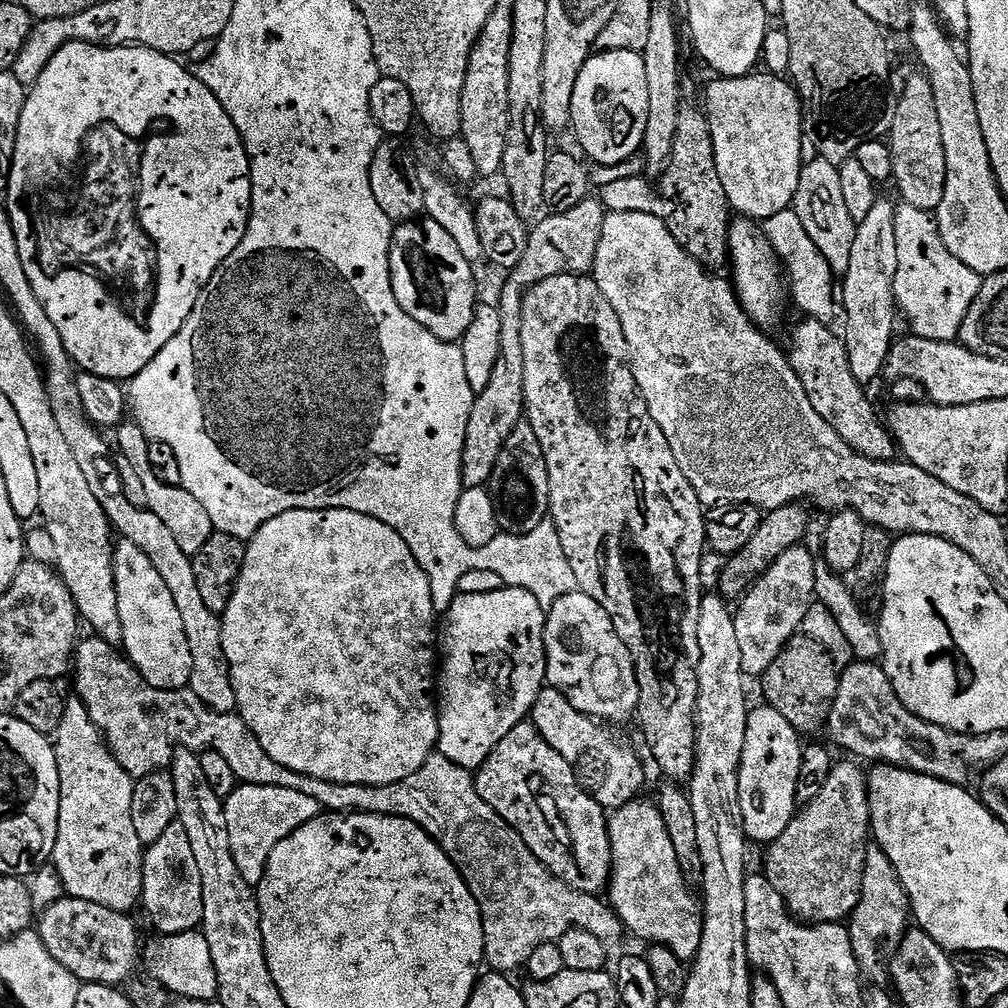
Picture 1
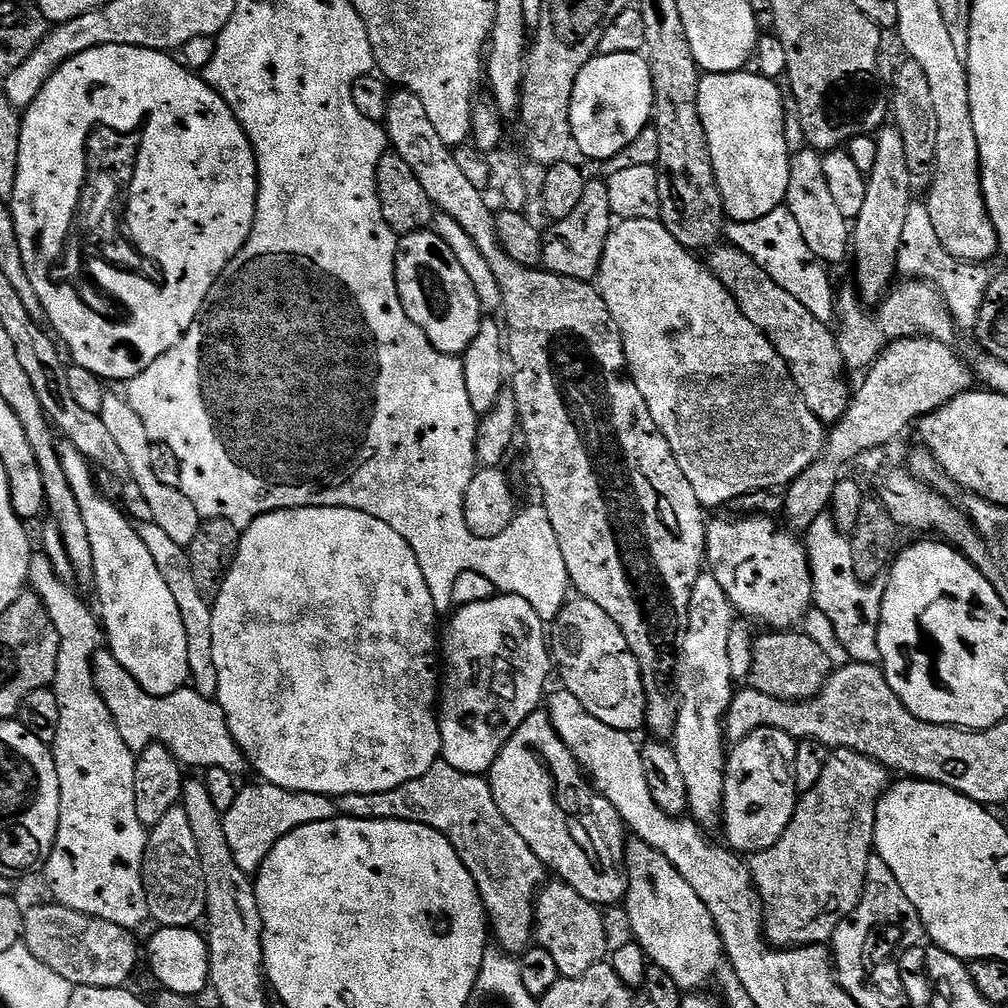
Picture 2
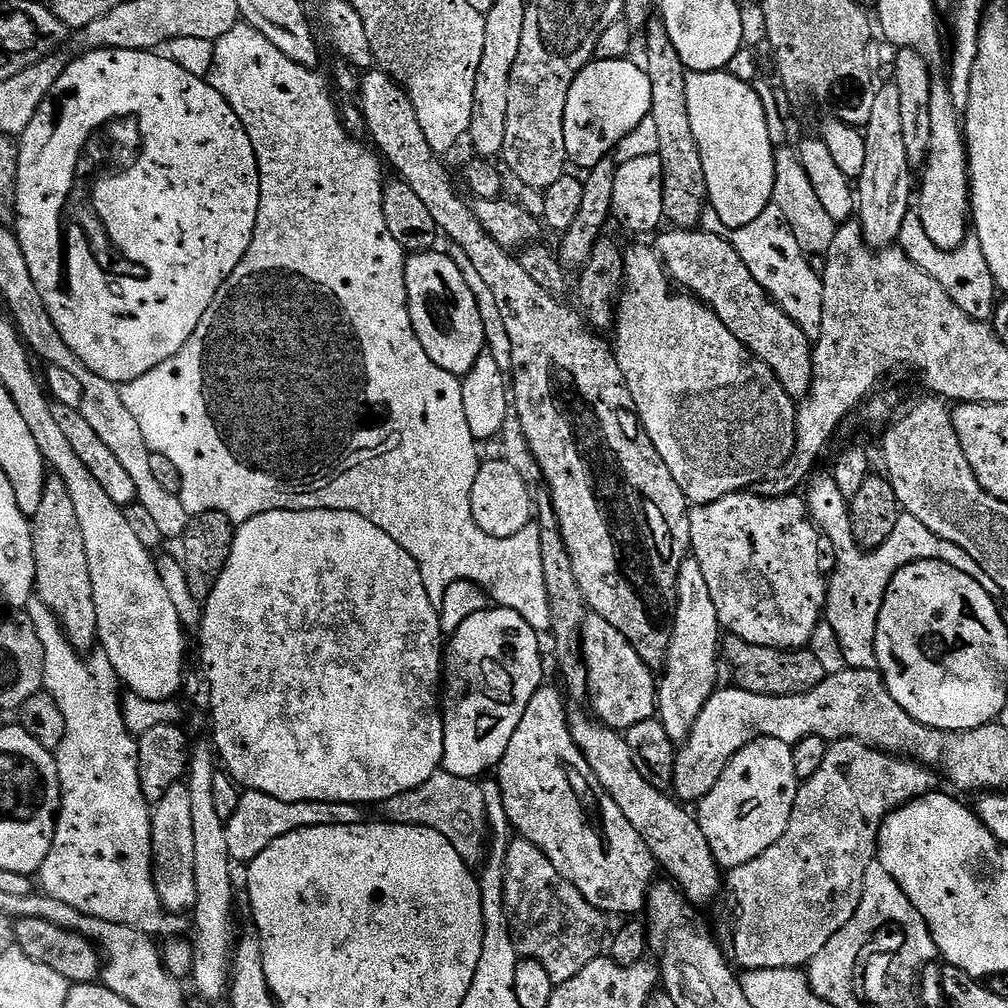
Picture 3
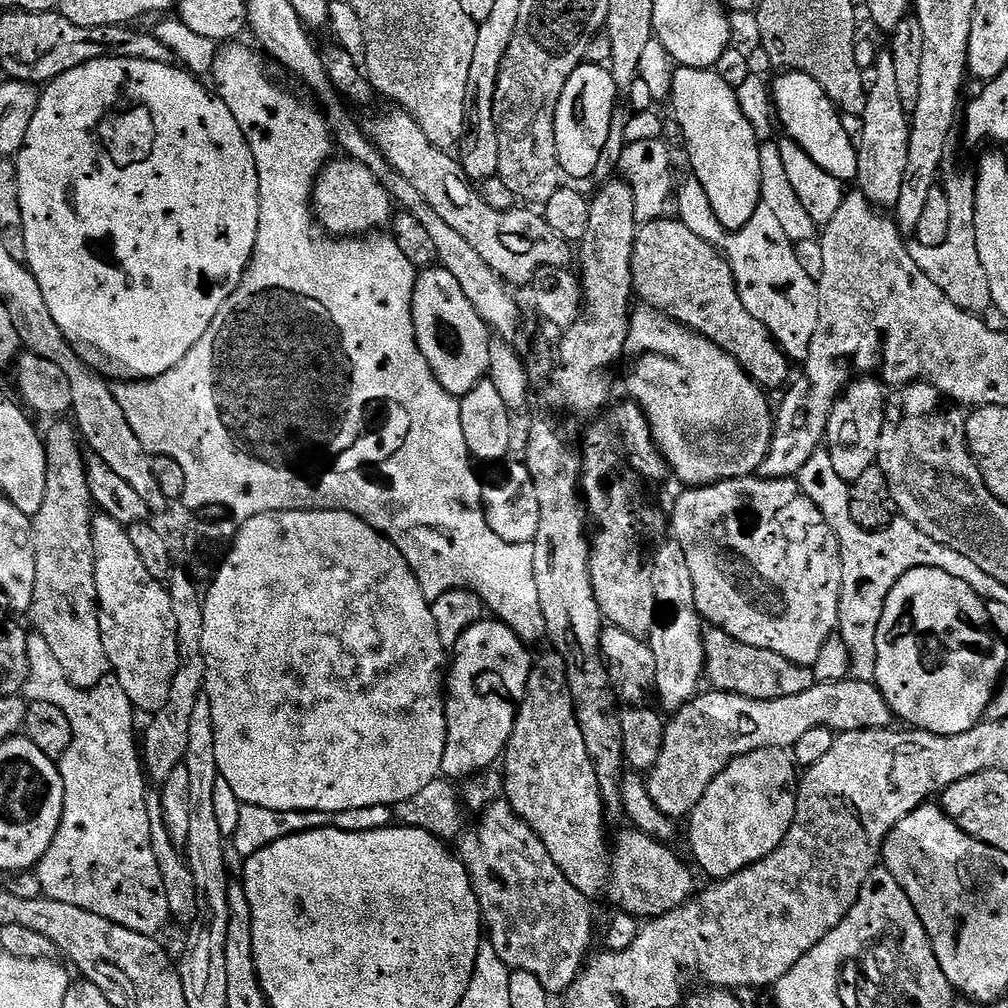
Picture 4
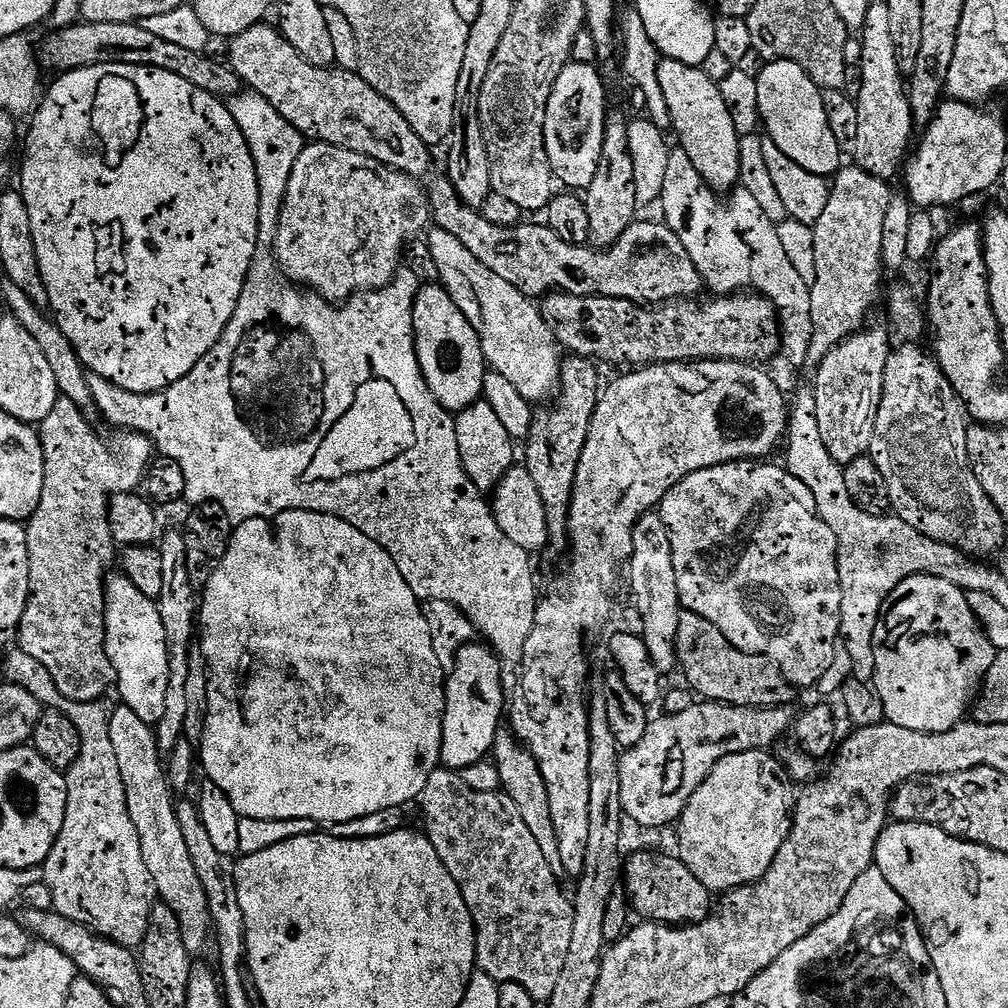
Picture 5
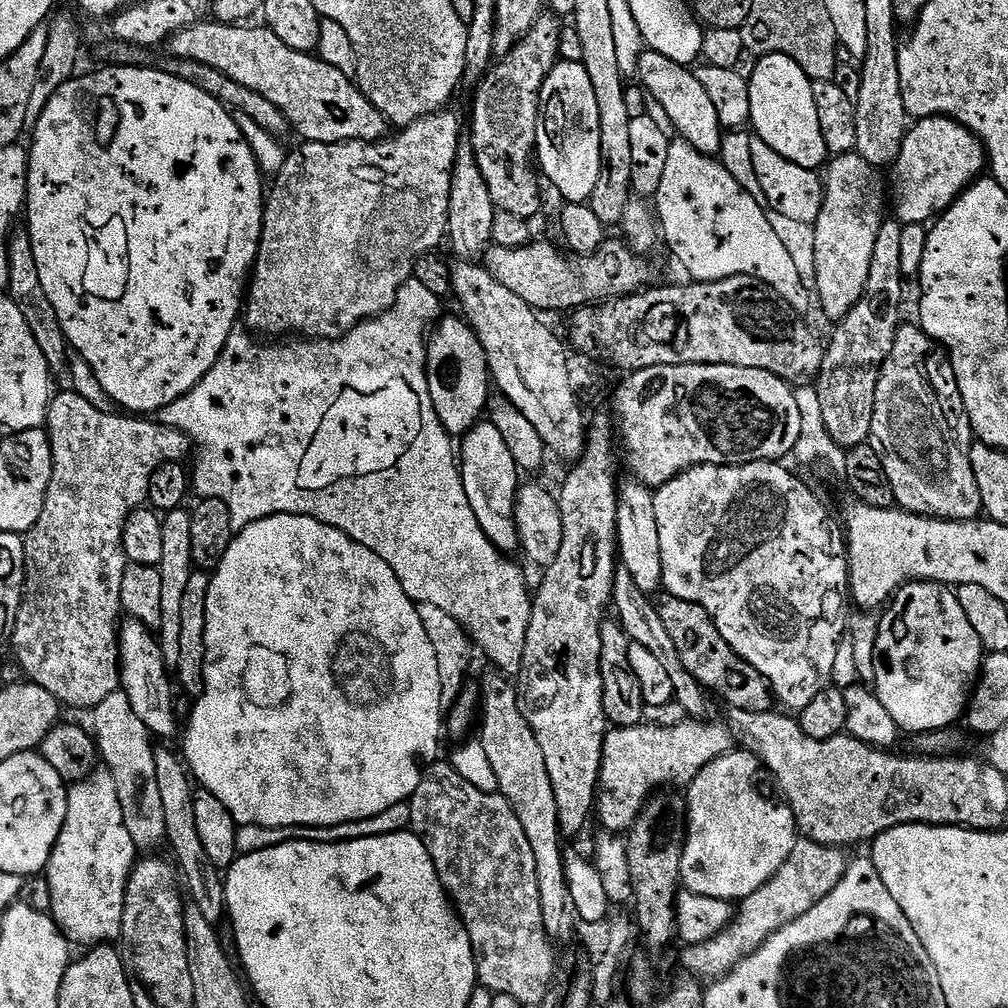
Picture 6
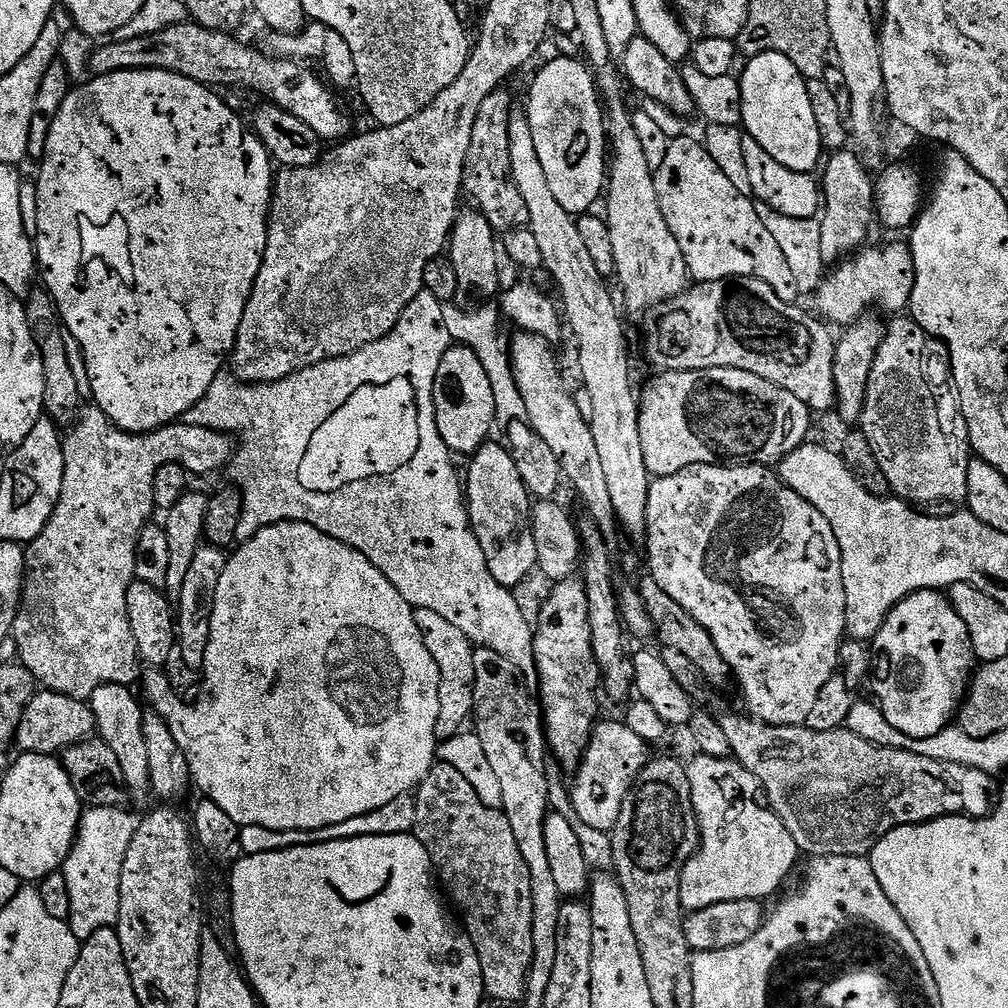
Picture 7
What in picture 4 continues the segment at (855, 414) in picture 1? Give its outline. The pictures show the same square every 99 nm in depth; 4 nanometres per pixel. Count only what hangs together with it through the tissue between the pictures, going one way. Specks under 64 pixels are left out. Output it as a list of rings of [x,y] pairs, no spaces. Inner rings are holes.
[[[661,218],[649,224],[639,225],[632,255],[632,286],[635,295],[639,299],[641,296],[644,299],[641,301],[647,307],[655,308],[670,319],[677,320],[679,324],[699,332],[701,336],[707,337],[708,340],[712,340],[720,348],[729,352],[758,381],[761,388],[773,390],[772,388],[781,387],[780,389],[783,389],[789,383],[788,355],[777,344],[775,336],[768,331],[768,328],[762,326],[762,322],[758,322],[758,318],[754,318],[750,310],[744,307],[740,290],[736,287],[736,279],[721,249],[698,238],[698,234],[694,234],[694,230],[690,230],[690,226],[686,226],[678,218],[668,219]]]

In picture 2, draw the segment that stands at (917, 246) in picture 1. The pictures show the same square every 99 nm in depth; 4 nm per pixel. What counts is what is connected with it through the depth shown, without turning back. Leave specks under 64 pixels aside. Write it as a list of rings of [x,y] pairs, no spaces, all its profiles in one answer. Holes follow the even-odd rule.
[[[914,202],[910,210],[906,210],[906,222],[902,226],[902,246],[898,250],[896,266],[901,277],[927,280],[932,287],[937,288],[953,320],[961,329],[975,329],[978,314],[988,298],[990,272],[984,269],[987,267],[983,263],[954,258],[946,250],[946,246],[938,242],[934,222],[930,222],[927,203]]]

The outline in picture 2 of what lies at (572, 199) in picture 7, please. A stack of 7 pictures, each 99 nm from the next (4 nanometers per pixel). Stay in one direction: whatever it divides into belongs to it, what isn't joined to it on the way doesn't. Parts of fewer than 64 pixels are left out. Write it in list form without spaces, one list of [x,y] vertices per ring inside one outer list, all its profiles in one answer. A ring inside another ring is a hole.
[[[641,53],[599,54],[578,74],[570,106],[575,151],[597,162],[611,160],[635,142],[653,119],[653,91],[649,65]]]

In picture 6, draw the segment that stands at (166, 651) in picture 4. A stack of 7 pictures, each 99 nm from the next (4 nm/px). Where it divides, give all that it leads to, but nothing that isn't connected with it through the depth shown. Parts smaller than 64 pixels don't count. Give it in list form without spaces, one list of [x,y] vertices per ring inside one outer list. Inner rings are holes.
[[[131,618],[123,621],[120,630],[120,682],[122,691],[129,696],[135,713],[151,735],[158,738],[170,735],[176,720],[172,713],[173,677],[170,675],[169,665],[164,663],[160,641],[154,635],[153,629]]]

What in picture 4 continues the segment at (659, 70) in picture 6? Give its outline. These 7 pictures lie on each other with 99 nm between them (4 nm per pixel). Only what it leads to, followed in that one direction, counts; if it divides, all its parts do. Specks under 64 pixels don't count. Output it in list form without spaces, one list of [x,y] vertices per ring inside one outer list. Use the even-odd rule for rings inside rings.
[[[677,67],[672,73],[670,105],[688,147],[695,183],[706,190],[714,218],[718,218],[725,233],[730,233],[746,226],[746,222],[750,222],[762,207],[761,141],[756,139],[754,126],[739,105],[737,89],[728,85],[718,73],[703,68]]]

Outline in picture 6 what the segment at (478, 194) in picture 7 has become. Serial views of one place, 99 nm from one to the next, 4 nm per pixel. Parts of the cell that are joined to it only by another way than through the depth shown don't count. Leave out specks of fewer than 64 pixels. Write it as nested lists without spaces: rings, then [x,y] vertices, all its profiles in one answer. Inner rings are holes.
[[[541,14],[536,20],[536,25],[516,43],[514,50],[510,50],[508,56],[497,59],[488,69],[484,79],[474,88],[476,97],[472,100],[470,143],[476,154],[476,164],[482,170],[482,178],[486,178],[486,186],[490,190],[497,209],[510,214],[518,214],[526,221],[531,221],[532,216],[540,212],[541,181],[534,167],[536,135],[540,121],[540,91],[550,70],[554,70],[554,66],[560,60],[561,27],[561,21],[555,15]]]

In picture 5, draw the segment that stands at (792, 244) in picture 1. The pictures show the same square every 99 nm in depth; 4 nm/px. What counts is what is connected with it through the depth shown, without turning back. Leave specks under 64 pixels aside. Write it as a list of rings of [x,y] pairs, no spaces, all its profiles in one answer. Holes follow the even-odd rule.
[[[672,150],[669,154],[665,188],[661,192],[659,203],[664,204],[664,216],[668,228],[678,234],[686,246],[690,258],[699,268],[705,285],[713,288],[716,294],[736,294],[741,290],[760,293],[776,307],[780,318],[780,346],[794,367],[800,368],[809,363],[810,342],[812,341],[812,315],[810,314],[811,287],[802,282],[802,277],[794,270],[793,263],[786,256],[781,239],[778,238],[777,221],[766,218],[762,206],[754,199],[754,194],[742,186],[731,193],[730,199],[721,198],[710,185],[694,170],[694,162],[683,150]]]

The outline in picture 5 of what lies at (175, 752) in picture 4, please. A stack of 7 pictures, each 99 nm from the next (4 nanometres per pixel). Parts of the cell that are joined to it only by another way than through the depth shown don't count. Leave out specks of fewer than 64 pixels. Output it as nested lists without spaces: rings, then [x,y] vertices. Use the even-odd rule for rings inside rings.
[[[183,531],[163,533],[158,549],[165,567],[162,592],[159,596],[162,624],[166,630],[168,657],[170,658],[170,686],[166,694],[166,714],[154,726],[157,745],[161,753],[170,754],[185,739],[186,678],[190,675],[191,655],[198,640],[198,592],[190,582],[190,570],[186,566],[186,542]]]

